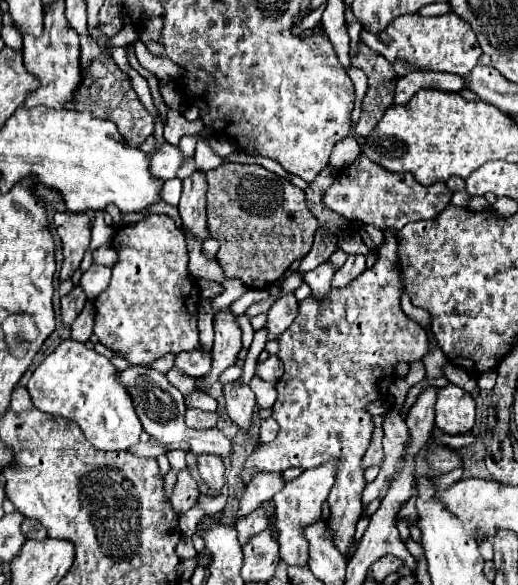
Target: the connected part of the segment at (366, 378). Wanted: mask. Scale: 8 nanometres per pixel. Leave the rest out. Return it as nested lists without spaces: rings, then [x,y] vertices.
[[[385,233],[385,243],[377,251],[379,259],[375,261],[373,269],[367,269],[359,279],[355,279],[349,287],[343,287],[339,291],[331,289],[327,299],[317,301],[311,295],[299,305],[299,315],[295,317],[293,325],[279,337],[279,359],[285,365],[285,373],[277,383],[277,401],[273,405],[273,419],[279,423],[279,435],[275,441],[259,445],[245,461],[241,471],[243,485],[249,485],[249,481],[257,473],[283,473],[289,467],[303,467],[311,469],[321,463],[327,463],[331,459],[337,459],[337,477],[335,485],[329,493],[329,507],[331,515],[327,519],[329,529],[333,531],[333,543],[335,547],[347,557],[349,549],[353,545],[355,525],[363,513],[361,505],[361,491],[365,487],[363,469],[361,469],[361,457],[365,455],[371,433],[373,433],[373,421],[371,415],[365,411],[365,407],[387,395],[395,373],[393,365],[399,361],[419,361],[429,351],[429,341],[425,329],[411,321],[399,305],[401,297],[401,281],[395,257],[395,235]]]

